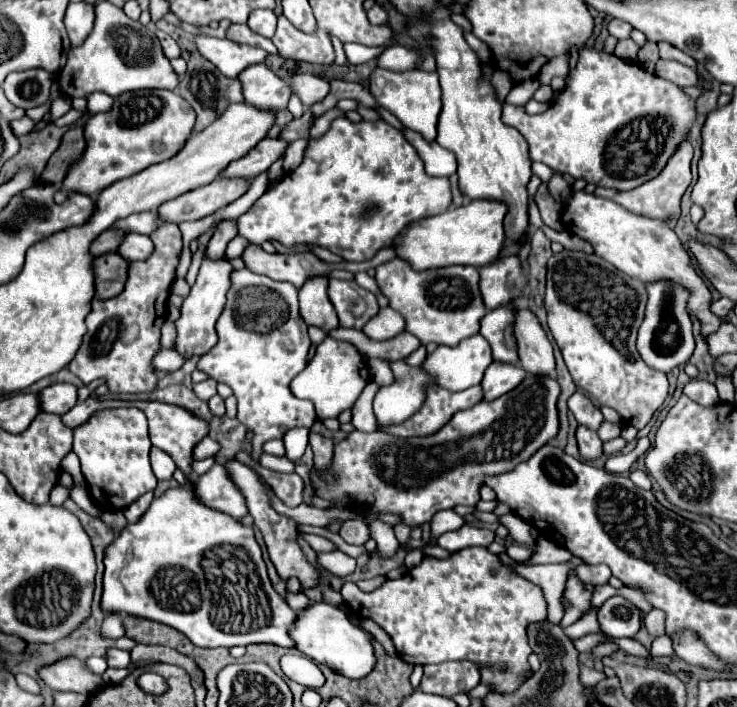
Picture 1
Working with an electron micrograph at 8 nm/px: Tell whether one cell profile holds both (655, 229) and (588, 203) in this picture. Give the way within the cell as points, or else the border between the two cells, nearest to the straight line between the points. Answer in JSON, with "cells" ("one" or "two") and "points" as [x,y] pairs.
{"cells":"one","points":[[621,215]]}

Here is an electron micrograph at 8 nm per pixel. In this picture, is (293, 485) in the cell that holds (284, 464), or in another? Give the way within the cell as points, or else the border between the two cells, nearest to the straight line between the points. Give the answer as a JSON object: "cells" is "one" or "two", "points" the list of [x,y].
{"cells":"two","points":[[260,465],[263,468],[275,472],[282,472],[287,474],[294,473]]}

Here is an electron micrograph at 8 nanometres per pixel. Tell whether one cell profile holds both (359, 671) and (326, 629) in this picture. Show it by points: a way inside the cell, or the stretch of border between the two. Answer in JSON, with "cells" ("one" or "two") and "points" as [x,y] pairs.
{"cells":"one","points":[[343,650]]}

